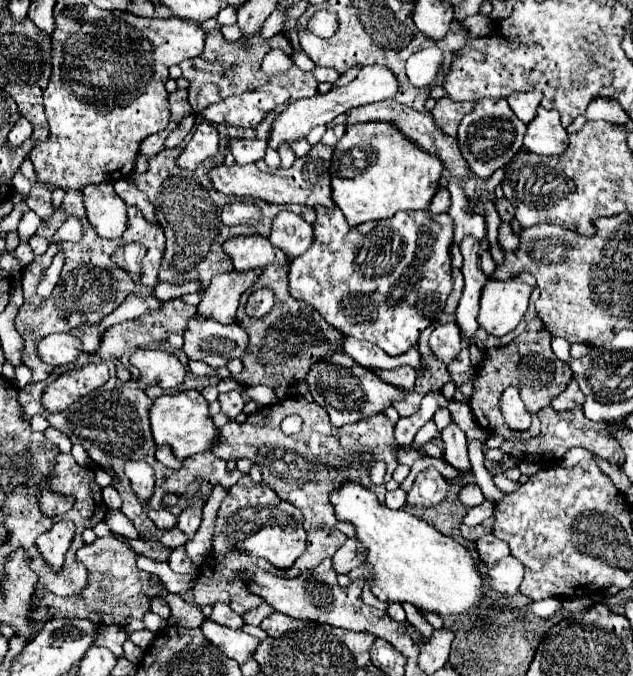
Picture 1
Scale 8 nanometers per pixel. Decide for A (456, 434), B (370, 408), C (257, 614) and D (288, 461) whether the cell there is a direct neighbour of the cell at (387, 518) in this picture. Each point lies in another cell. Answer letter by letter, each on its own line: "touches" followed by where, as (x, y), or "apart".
A: apart
B: apart
C: apart
D: touches (333, 507)

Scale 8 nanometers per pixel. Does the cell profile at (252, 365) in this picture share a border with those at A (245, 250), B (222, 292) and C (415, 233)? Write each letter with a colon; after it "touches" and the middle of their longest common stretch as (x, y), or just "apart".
A: touches (275, 264)
B: touches (244, 292)
C: touches (309, 304)

